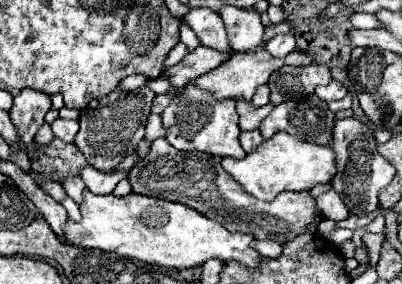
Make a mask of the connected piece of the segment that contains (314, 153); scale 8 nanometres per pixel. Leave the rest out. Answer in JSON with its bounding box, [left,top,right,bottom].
[222,132,336,200]

